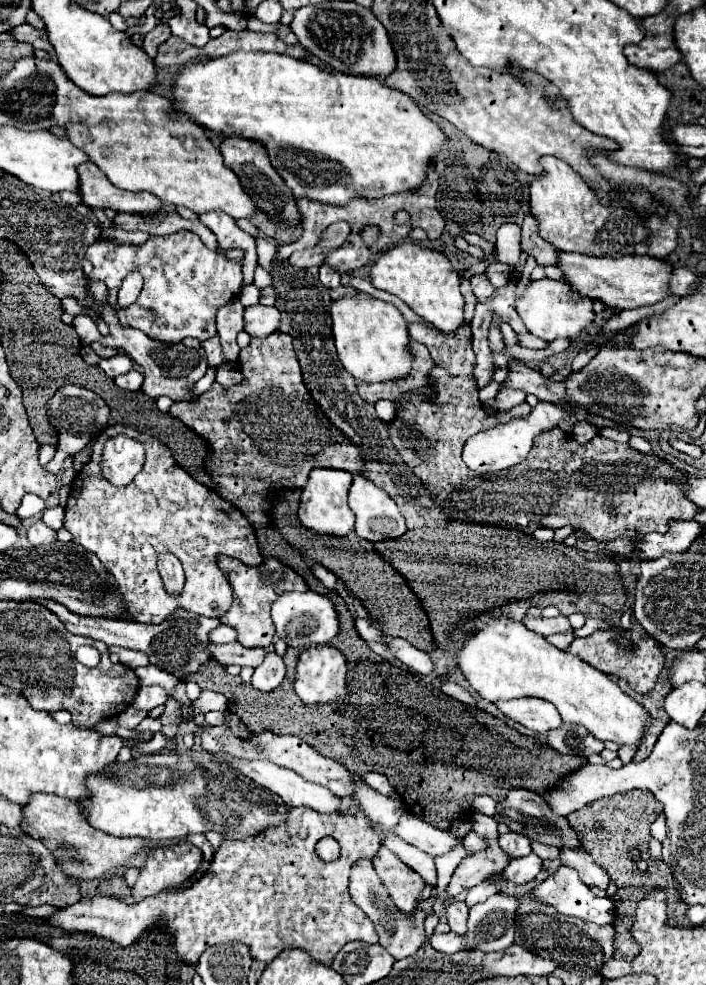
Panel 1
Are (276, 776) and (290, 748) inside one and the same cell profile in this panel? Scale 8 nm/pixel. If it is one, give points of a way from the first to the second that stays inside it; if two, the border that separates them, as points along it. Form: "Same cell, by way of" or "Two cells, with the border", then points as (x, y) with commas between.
Two cells, with the border (240, 759), (271, 761), (280, 767), (295, 771), (306, 781), (322, 785), (322, 787), (330, 789), (332, 793), (338, 794), (343, 798)

